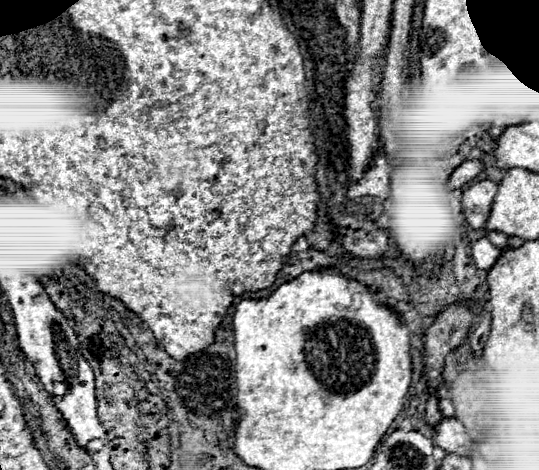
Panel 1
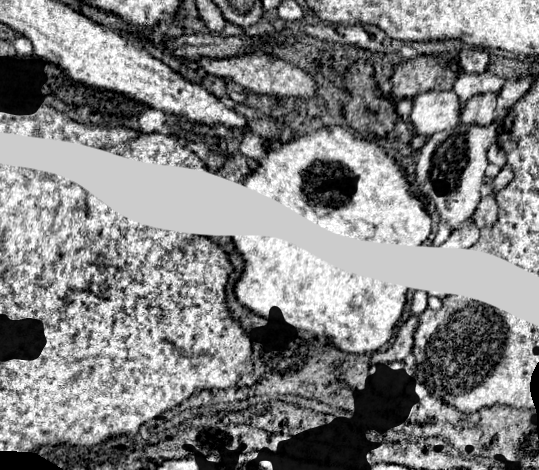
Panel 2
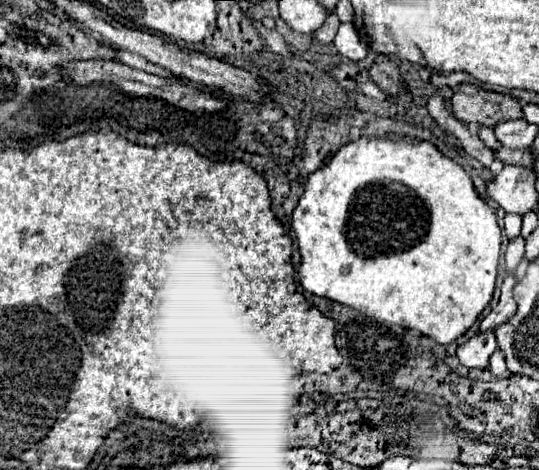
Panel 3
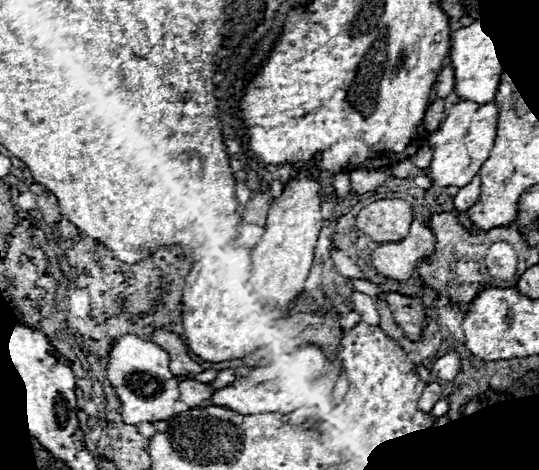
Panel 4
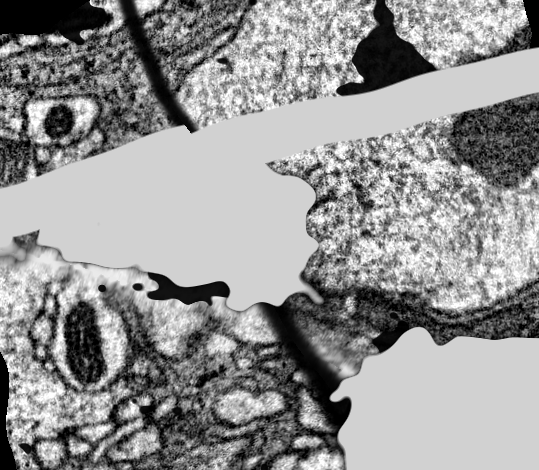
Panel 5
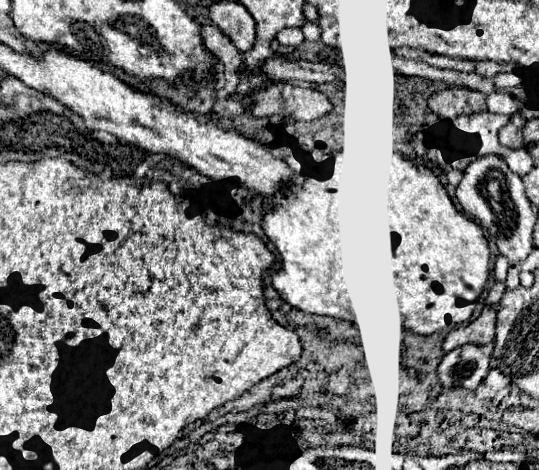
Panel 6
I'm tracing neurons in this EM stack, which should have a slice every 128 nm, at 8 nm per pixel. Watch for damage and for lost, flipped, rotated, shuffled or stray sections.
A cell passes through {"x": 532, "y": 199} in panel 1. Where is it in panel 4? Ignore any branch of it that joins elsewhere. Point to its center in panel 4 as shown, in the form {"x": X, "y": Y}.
{"x": 460, "y": 145}

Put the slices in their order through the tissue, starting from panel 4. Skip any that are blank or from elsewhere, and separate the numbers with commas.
4, 5, 6, 2, 1, 3

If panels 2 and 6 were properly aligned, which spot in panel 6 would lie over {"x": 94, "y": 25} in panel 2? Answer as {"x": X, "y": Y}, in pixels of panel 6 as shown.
{"x": 97, "y": 64}

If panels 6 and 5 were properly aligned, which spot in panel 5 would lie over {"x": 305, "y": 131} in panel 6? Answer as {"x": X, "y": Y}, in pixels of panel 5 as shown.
{"x": 250, "y": 379}

